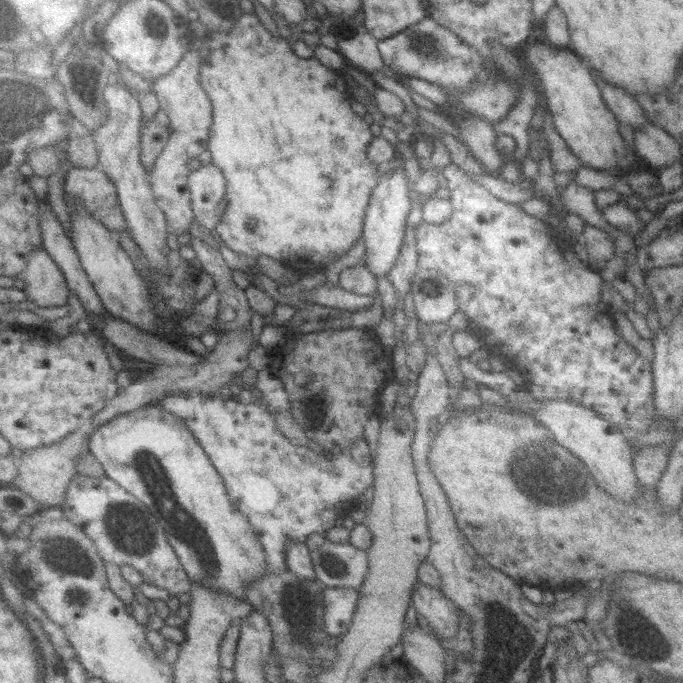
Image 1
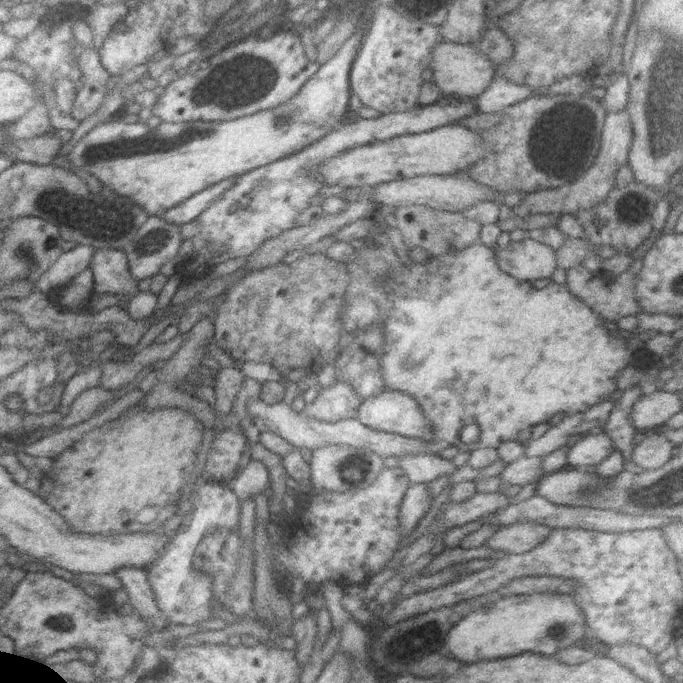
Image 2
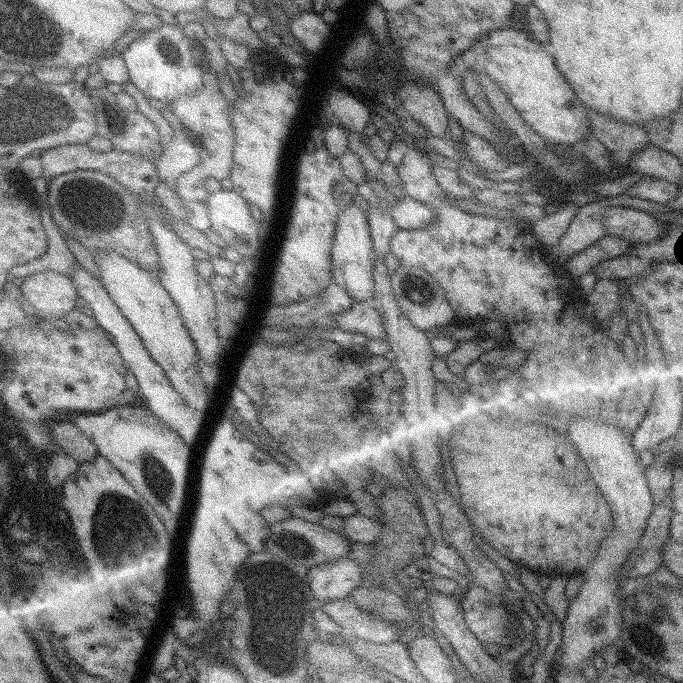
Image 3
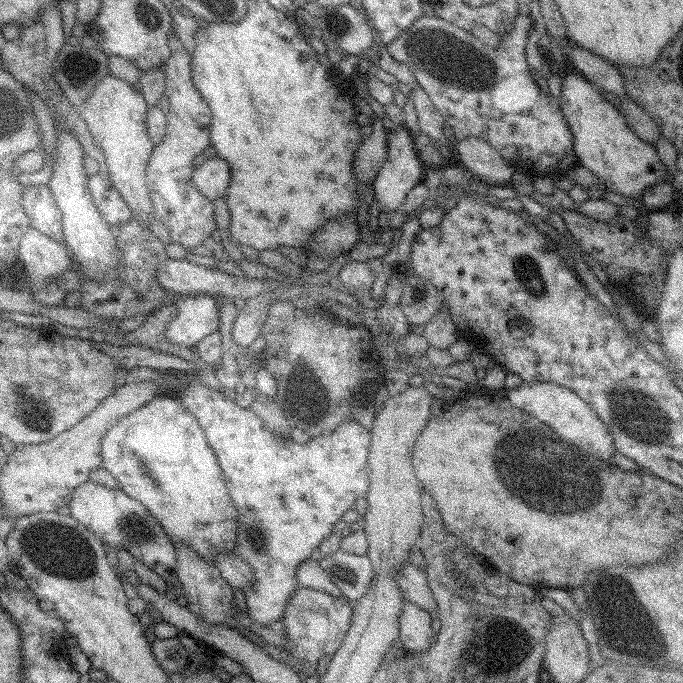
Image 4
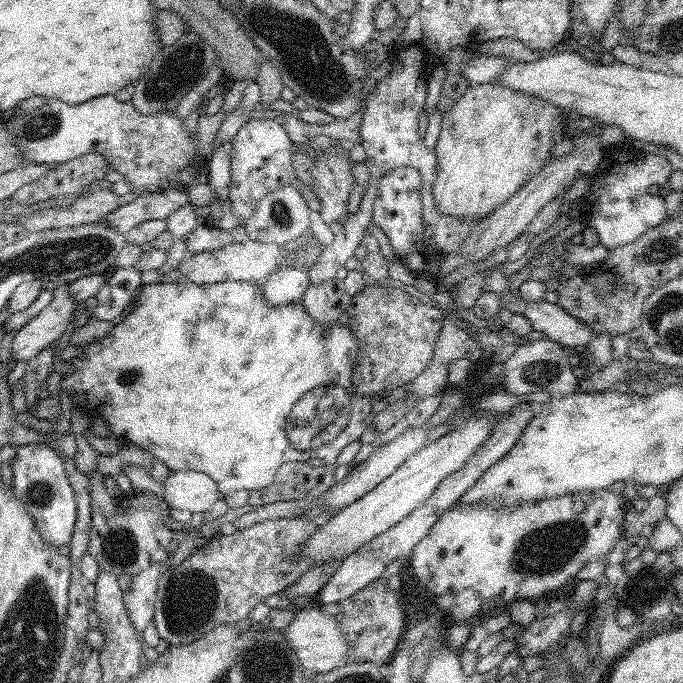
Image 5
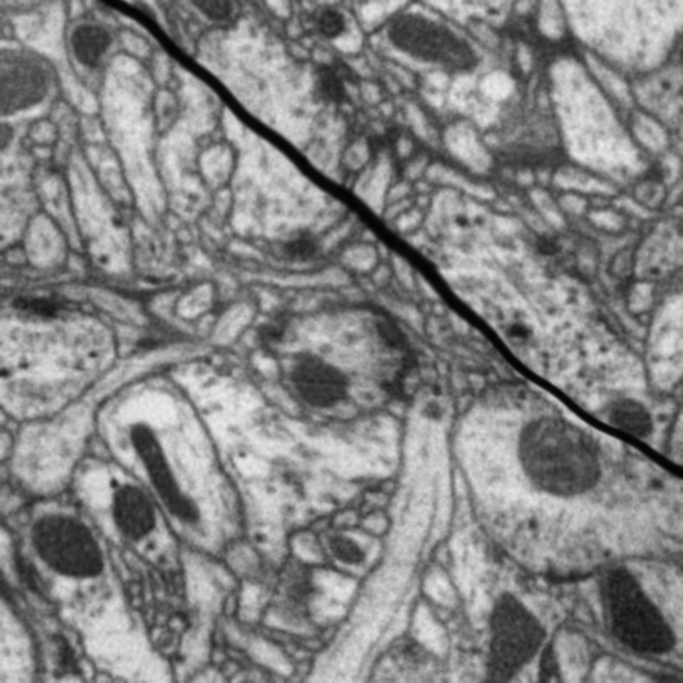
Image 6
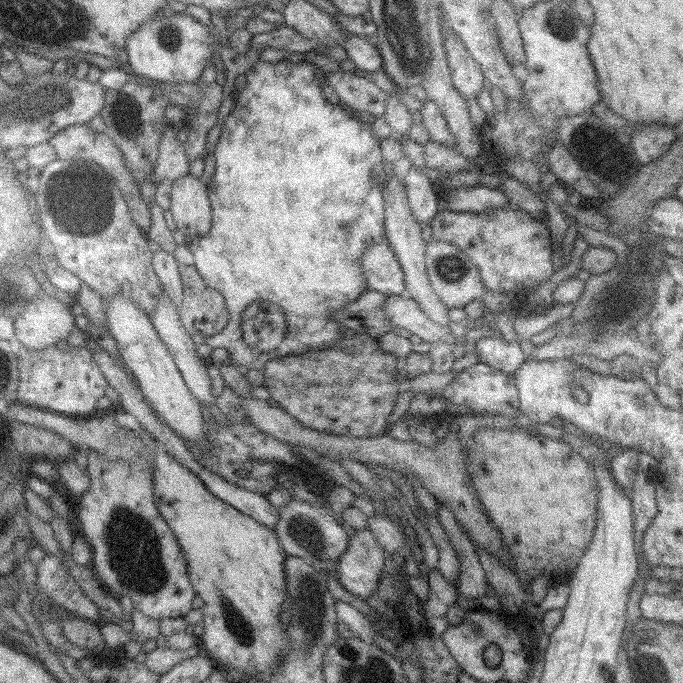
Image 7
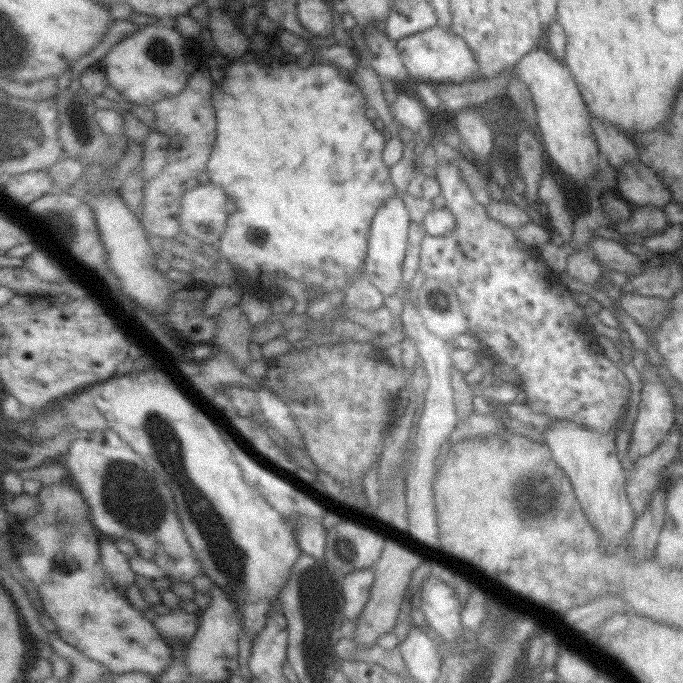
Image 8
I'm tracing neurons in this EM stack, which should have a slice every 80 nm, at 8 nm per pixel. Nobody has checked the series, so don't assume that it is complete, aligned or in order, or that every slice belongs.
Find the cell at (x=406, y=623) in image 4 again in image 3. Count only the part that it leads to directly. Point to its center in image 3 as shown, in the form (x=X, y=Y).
(x=431, y=663)

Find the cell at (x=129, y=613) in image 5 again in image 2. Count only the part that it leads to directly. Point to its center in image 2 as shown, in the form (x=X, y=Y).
(x=615, y=141)

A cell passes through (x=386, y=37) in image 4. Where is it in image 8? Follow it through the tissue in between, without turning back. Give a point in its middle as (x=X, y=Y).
(x=412, y=12)

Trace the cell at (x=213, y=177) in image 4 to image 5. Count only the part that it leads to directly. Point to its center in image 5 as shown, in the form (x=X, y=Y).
(x=195, y=492)

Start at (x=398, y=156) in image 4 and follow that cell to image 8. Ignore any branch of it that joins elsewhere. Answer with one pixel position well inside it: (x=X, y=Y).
(x=387, y=244)

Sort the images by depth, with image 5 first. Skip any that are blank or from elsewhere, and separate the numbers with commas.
5, 7, 2, 3, 8, 1, 6, 4

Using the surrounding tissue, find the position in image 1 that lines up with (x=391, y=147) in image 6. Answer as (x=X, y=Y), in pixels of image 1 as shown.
(x=411, y=149)

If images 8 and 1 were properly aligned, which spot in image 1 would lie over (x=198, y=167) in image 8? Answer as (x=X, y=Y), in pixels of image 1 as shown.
(x=198, y=150)

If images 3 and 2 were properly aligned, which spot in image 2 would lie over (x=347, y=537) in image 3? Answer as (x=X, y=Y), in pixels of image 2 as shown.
(x=140, y=287)

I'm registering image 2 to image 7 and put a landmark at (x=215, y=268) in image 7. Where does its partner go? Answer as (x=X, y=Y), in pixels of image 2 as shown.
(x=467, y=261)

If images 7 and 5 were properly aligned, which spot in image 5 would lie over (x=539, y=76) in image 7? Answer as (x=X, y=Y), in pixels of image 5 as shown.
(x=102, y=142)

